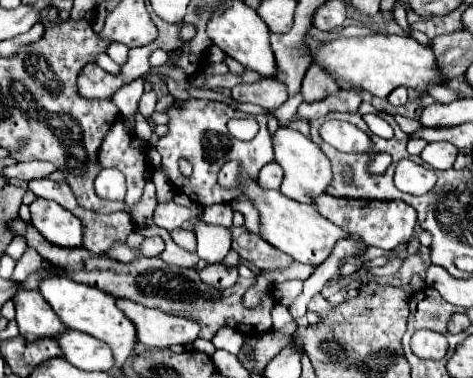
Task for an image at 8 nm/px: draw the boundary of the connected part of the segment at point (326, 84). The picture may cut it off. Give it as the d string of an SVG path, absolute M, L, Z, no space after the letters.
M309 67L305 79L303 79L303 87L301 87L301 95L303 95L303 101L307 103L315 103L315 101L321 101L329 95L335 95L339 93L339 85L329 79L329 75L325 75L325 71L319 71L317 67Z

